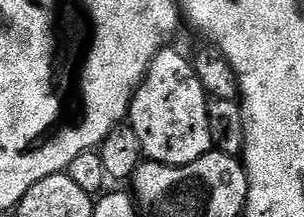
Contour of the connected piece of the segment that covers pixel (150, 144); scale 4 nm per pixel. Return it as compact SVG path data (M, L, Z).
M167 48L152 59L130 102L128 125L140 136L143 159L165 166L187 166L214 149L208 128L208 95L194 71L193 61Z

